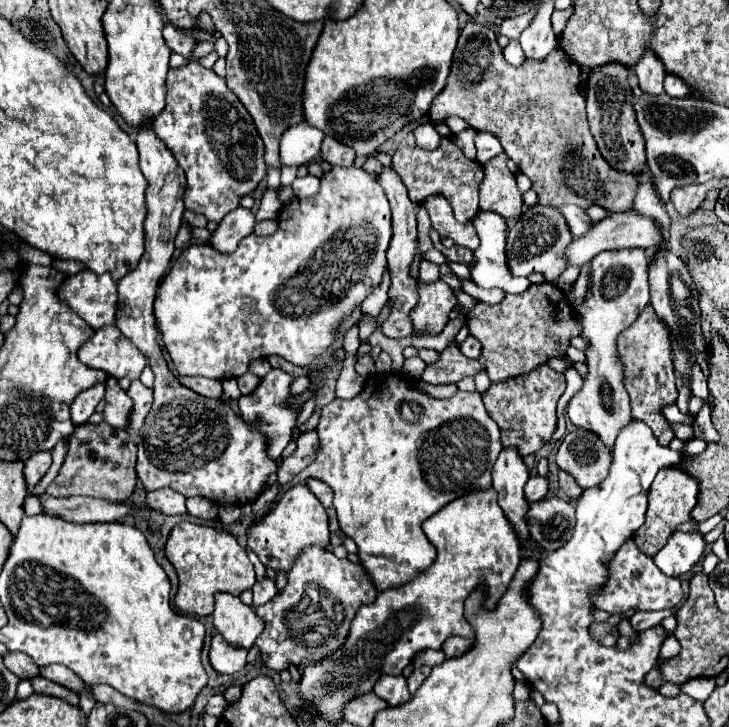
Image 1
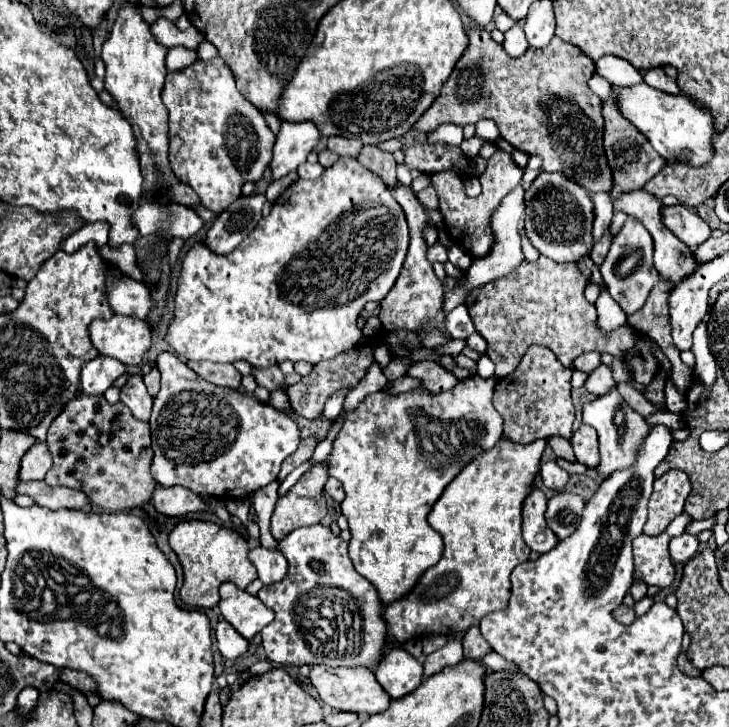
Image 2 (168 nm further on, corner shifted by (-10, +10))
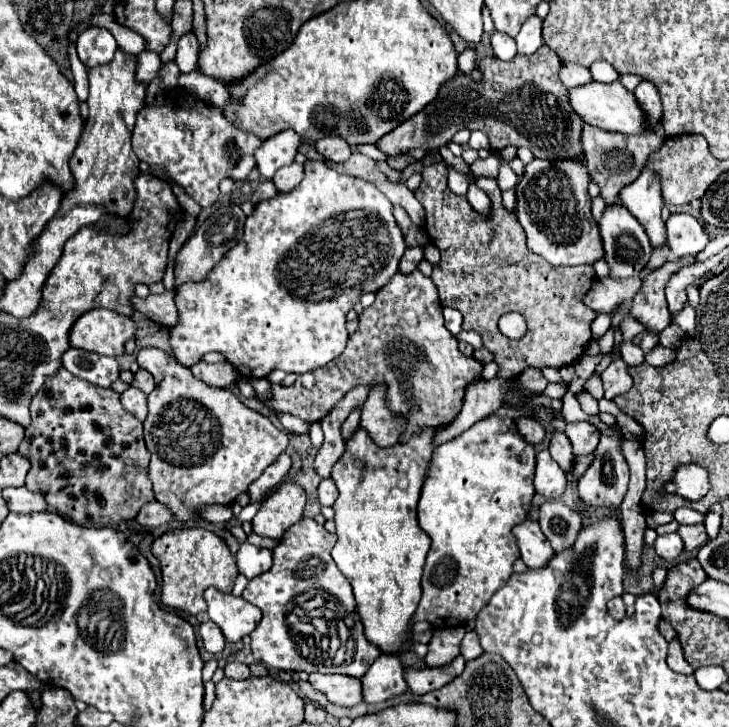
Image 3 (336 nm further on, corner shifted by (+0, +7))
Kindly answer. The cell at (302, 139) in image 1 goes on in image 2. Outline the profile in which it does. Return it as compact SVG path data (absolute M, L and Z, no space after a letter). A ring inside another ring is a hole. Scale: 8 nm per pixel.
M281 122L269 164L273 180L295 172L297 166L307 160L307 154L317 146L319 138L321 134L311 122Z

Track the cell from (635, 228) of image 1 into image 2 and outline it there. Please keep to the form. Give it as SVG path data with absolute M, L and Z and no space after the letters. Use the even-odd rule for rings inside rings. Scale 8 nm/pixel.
M683 204L665 206L661 214L663 214L663 224L691 250L695 250L711 236L709 224Z

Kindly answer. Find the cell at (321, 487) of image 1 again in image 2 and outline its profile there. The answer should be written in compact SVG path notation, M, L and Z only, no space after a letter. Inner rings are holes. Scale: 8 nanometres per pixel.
M329 478L327 484L325 484L325 492L335 500L335 502L343 502L345 498L345 492L343 492L343 486L337 478Z

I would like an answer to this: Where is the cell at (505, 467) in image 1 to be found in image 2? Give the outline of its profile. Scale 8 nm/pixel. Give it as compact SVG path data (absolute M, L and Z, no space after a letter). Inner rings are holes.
M533 488L533 494L529 494L527 502L523 504L523 540L531 550L539 554L553 550L557 544L555 534L551 534L551 528L545 522L545 508L545 494Z

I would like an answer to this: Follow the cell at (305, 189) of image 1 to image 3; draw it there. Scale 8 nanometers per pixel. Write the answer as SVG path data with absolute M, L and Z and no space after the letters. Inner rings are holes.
M291 163L289 167L281 167L281 169L275 173L273 183L275 183L275 187L277 187L279 193L285 193L285 191L291 191L291 189L303 179L303 175L305 175L303 165Z

